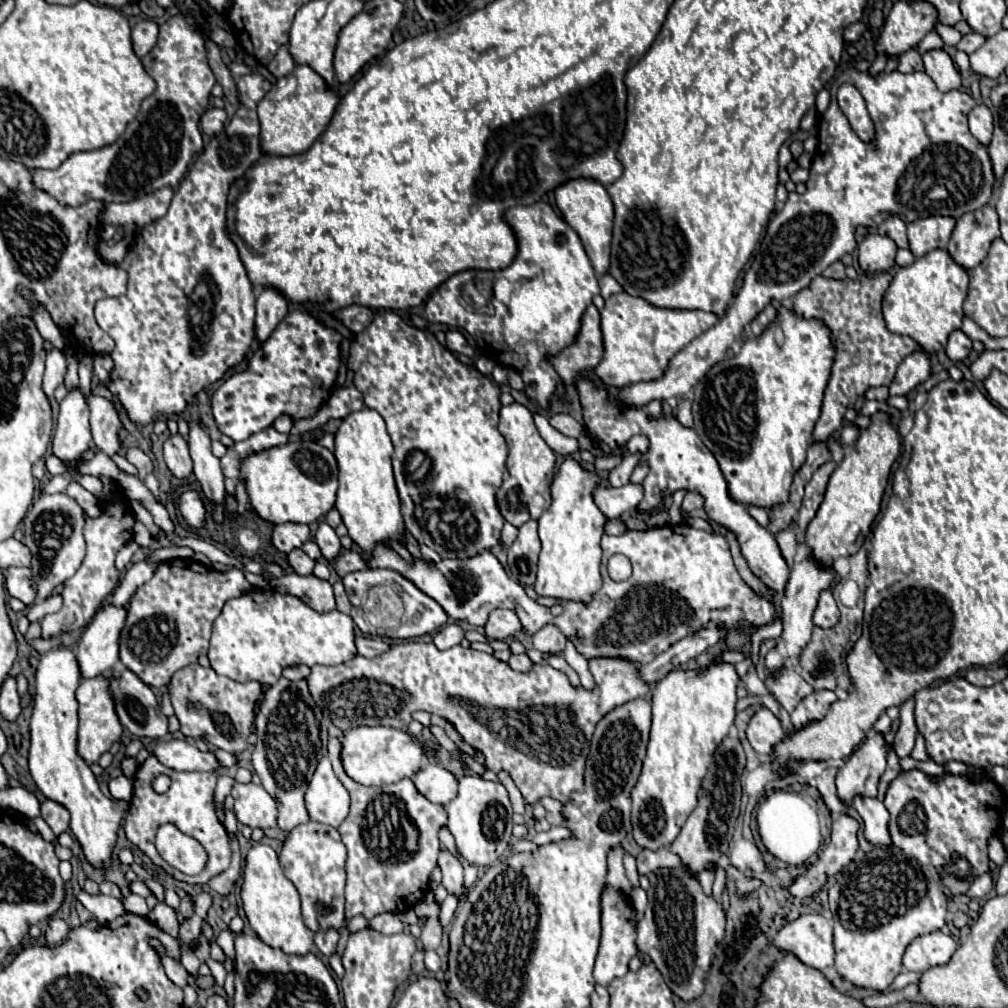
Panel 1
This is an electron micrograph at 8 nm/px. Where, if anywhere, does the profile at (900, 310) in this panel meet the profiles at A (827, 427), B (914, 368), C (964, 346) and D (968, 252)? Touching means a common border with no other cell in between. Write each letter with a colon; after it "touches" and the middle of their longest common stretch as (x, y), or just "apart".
A: touches (885, 321)
B: touches (926, 351)
C: touches (949, 335)
D: touches (954, 260)

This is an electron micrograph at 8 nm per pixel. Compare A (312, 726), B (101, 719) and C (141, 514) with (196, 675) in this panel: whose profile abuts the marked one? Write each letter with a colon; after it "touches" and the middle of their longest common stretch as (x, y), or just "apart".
A: touches (255, 709)
B: apart
C: apart

